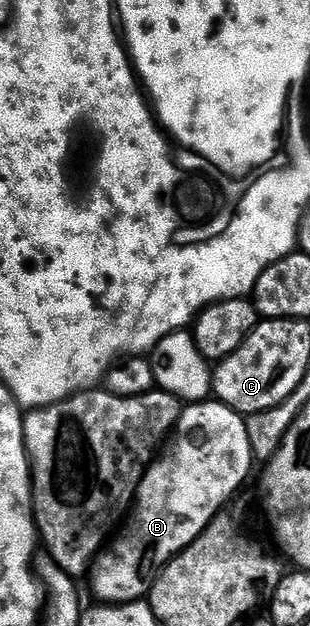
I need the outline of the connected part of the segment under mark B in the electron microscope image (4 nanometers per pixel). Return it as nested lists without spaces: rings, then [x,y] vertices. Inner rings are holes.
[[[215,399],[189,404],[181,412],[180,421],[166,448],[144,472],[136,492],[134,508],[126,524],[95,562],[90,582],[93,591],[100,596],[97,598],[101,602],[117,605],[127,605],[129,601],[147,598],[152,590],[152,582],[168,566],[169,561],[177,557],[187,545],[194,543],[194,539],[198,539],[198,535],[202,535],[208,524],[231,502],[228,500],[243,487],[252,463],[254,454],[250,435],[247,434],[247,423],[241,414]]]

